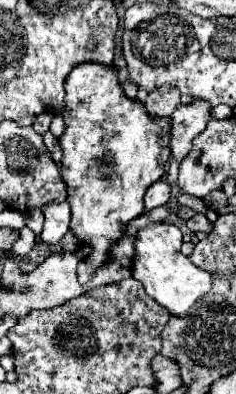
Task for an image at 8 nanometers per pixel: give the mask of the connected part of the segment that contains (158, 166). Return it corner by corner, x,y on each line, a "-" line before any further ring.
81,64
65,80
65,92
65,108
61,112
65,118
65,132
59,138
63,148
61,176
67,186
67,202
73,214
71,232
81,246
91,248
91,252
79,262
79,282
89,282
99,268
111,262
111,246
125,236
125,226
145,212
143,196
147,188
165,174
165,164
171,156
169,126
165,126
165,122
153,122
139,102
125,96
115,68

